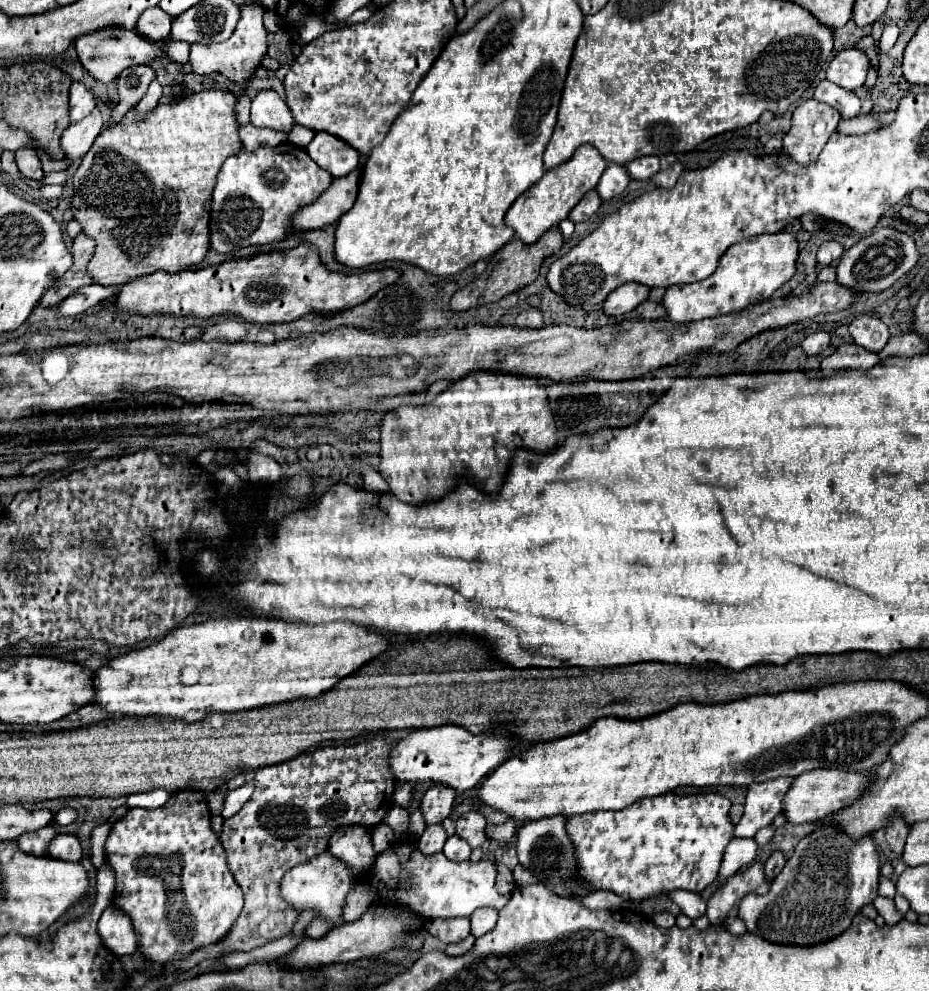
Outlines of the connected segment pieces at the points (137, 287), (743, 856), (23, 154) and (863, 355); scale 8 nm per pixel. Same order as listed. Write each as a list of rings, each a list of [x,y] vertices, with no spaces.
[[[302,243],[294,249],[288,251],[272,251],[272,253],[260,253],[258,257],[250,259],[230,259],[220,265],[210,265],[202,269],[184,269],[174,275],[166,271],[156,271],[138,279],[132,279],[130,283],[122,285],[118,291],[116,303],[126,309],[126,311],[136,311],[140,315],[150,315],[150,313],[170,313],[170,315],[192,315],[192,317],[214,317],[214,315],[224,315],[224,313],[234,313],[244,317],[250,323],[286,323],[286,321],[296,321],[304,317],[306,313],[336,313],[342,309],[356,307],[364,303],[366,299],[374,297],[382,287],[392,285],[400,277],[400,271],[396,269],[380,269],[380,271],[366,271],[360,275],[344,275],[330,271],[322,261],[320,253],[312,243]]]
[[[732,839],[732,843],[724,851],[724,861],[720,867],[718,883],[720,887],[730,879],[736,871],[748,867],[756,857],[756,841],[754,839]]]
[[[22,149],[16,153],[16,163],[18,163],[18,169],[24,177],[28,179],[34,179],[34,181],[40,181],[44,177],[44,171],[42,171],[42,165],[40,165],[40,159],[34,151],[30,149]]]
[[[842,345],[838,347],[832,355],[828,355],[826,359],[822,359],[820,369],[826,377],[830,377],[832,373],[840,371],[840,369],[870,369],[876,363],[880,363],[880,355],[872,353],[872,351],[862,351],[862,347],[852,345]]]

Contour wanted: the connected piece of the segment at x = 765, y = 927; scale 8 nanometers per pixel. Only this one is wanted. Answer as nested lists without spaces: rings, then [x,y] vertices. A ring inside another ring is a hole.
[[[822,827],[798,841],[794,855],[766,895],[746,895],[738,907],[750,933],[778,945],[818,945],[842,935],[856,913],[878,897],[880,859],[872,837],[852,841],[834,827]]]

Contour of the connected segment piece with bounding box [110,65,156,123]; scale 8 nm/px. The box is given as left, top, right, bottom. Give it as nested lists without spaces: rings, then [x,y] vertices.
[[[138,65],[138,67],[130,67],[126,71],[122,71],[122,75],[118,75],[118,93],[120,93],[120,101],[116,111],[112,113],[112,123],[120,123],[124,119],[124,115],[128,113],[128,109],[132,109],[132,105],[138,105],[138,101],[144,97],[150,81],[154,81],[154,71],[148,65]]]

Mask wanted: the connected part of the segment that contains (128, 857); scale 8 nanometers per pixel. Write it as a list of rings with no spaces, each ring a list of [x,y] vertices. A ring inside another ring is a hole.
[[[202,791],[172,793],[160,809],[130,809],[112,825],[104,855],[116,877],[112,905],[132,919],[138,949],[148,961],[180,961],[204,945],[218,943],[242,911],[244,895],[210,827]]]

